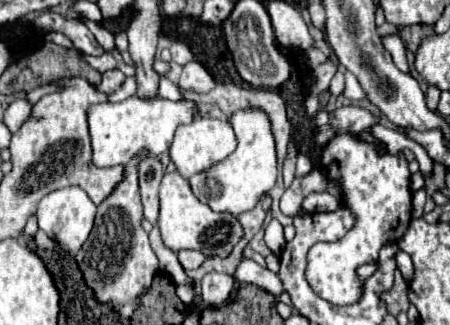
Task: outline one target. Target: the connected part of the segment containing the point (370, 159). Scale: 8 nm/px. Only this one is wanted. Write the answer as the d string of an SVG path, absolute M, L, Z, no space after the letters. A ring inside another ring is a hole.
M357 135L333 137L321 155L321 171L341 185L341 207L353 213L353 229L335 243L317 243L307 255L307 281L319 297L333 305L349 305L361 297L361 281L355 269L373 263L385 243L399 241L411 221L411 173L405 155L391 155L381 143L367 143Z

